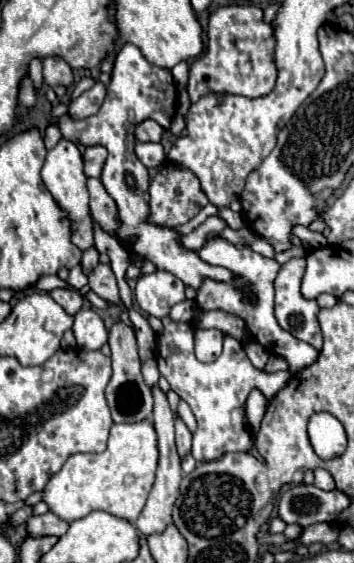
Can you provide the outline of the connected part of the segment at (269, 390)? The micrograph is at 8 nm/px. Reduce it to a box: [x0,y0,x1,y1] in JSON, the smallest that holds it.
[156,317,292,463]

